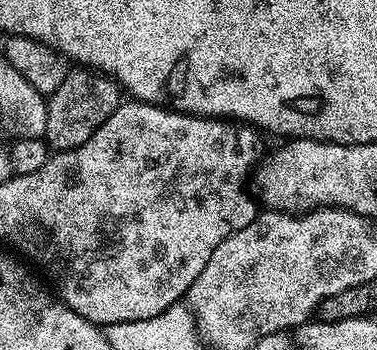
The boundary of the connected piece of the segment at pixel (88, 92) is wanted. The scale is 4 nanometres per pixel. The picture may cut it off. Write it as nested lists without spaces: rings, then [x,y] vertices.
[[[71,68],[67,72],[67,80],[55,88],[55,92],[48,95],[47,128],[45,129],[45,143],[50,151],[74,150],[79,144],[87,144],[95,132],[121,107],[123,91],[115,78],[88,68]]]

